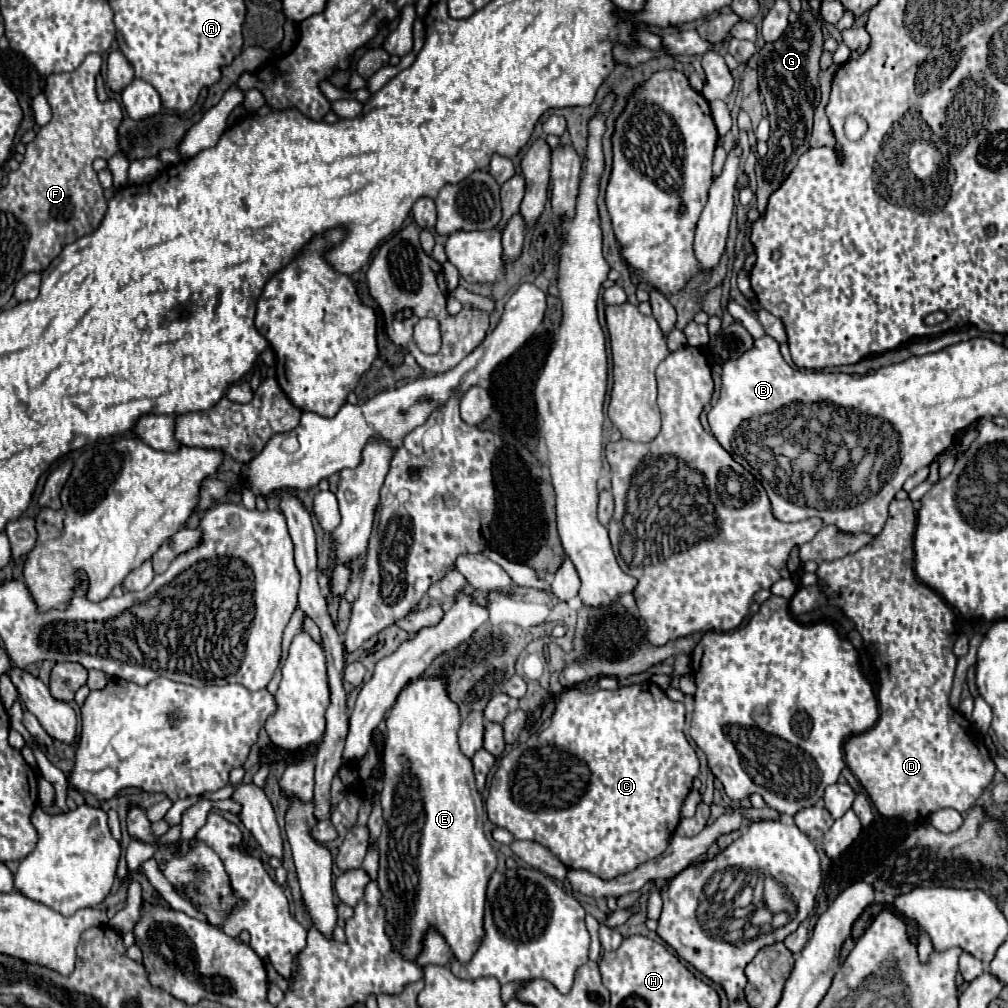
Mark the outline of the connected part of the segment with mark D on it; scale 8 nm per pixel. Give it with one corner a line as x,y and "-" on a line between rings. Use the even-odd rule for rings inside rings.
892,500
886,526
878,536
872,538
870,544
844,558
822,562
816,574
822,578
824,584
800,586
790,600
792,614
809,613
824,602
840,606
842,612
856,622
866,650
871,652
871,659
876,660
874,666
877,667
880,678
880,718
870,730
854,734
846,740
844,760
862,788
868,792
876,810
882,816
898,816
906,822
930,816
940,808
954,808
958,812
970,810
978,796
992,784
996,772
996,766
980,736
976,744
968,730
958,722
964,718
948,702
956,668
952,646
959,632
952,608
914,574
914,530
916,514
912,502

